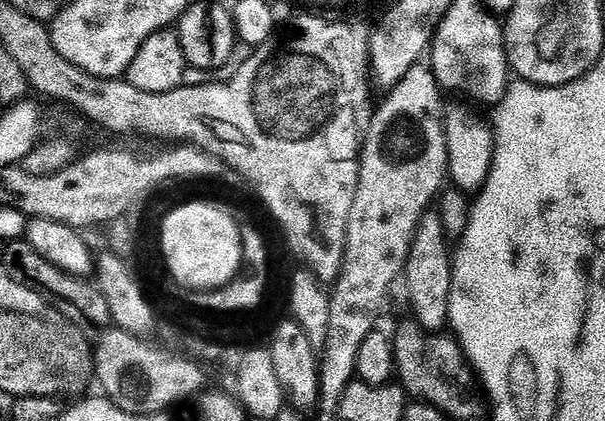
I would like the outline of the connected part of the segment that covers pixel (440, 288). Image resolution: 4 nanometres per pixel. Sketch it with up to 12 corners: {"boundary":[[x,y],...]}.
{"boundary":[[440,214],[417,226],[403,272],[412,318],[446,330],[451,243]]}

